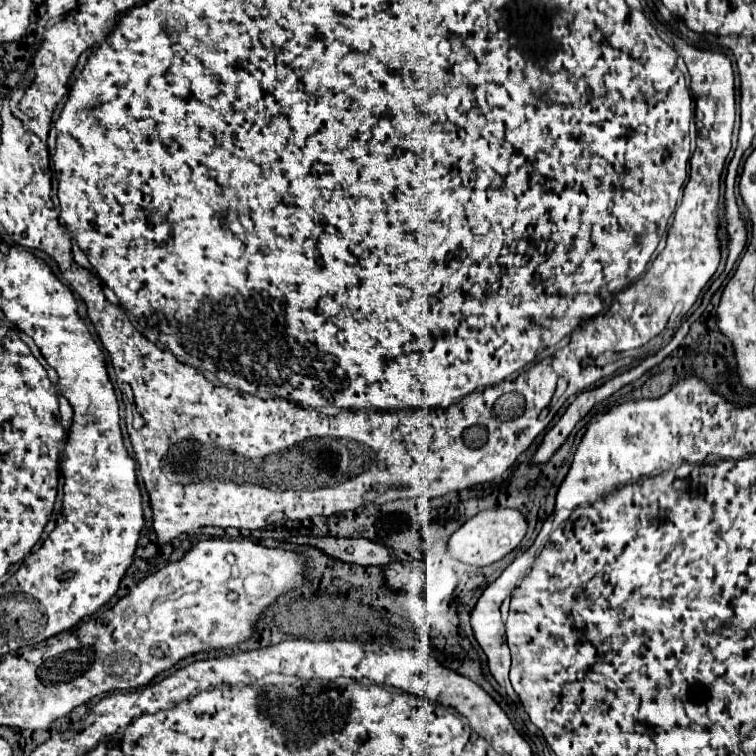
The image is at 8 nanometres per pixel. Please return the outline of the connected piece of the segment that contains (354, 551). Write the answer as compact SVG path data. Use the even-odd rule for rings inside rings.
M313 537L313 547L323 551L325 555L357 565L379 565L385 567L391 559L391 549L383 543L375 543L369 539L337 539L337 537Z

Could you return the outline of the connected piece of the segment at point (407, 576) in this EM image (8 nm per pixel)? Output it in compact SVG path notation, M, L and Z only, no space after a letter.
M397 561L389 563L383 569L385 583L391 591L403 591L403 593L421 593L425 589L423 585L423 561Z

